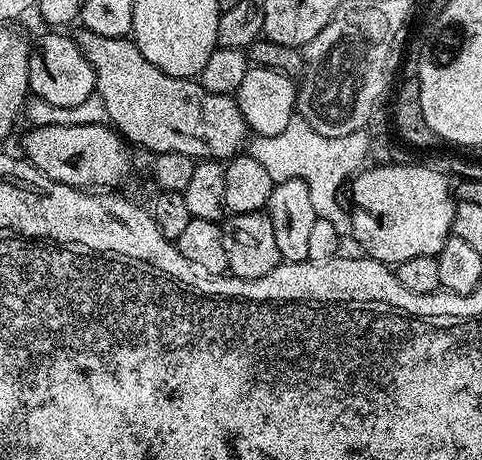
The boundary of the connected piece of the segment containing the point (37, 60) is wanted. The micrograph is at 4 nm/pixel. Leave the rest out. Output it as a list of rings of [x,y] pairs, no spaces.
[[[43,31],[36,41],[30,46],[29,55],[29,90],[36,98],[44,100],[46,104],[51,104],[54,108],[71,108],[84,103],[85,99],[95,93],[95,76],[93,67],[89,67],[89,59],[76,44],[74,36],[68,35],[63,31]]]

